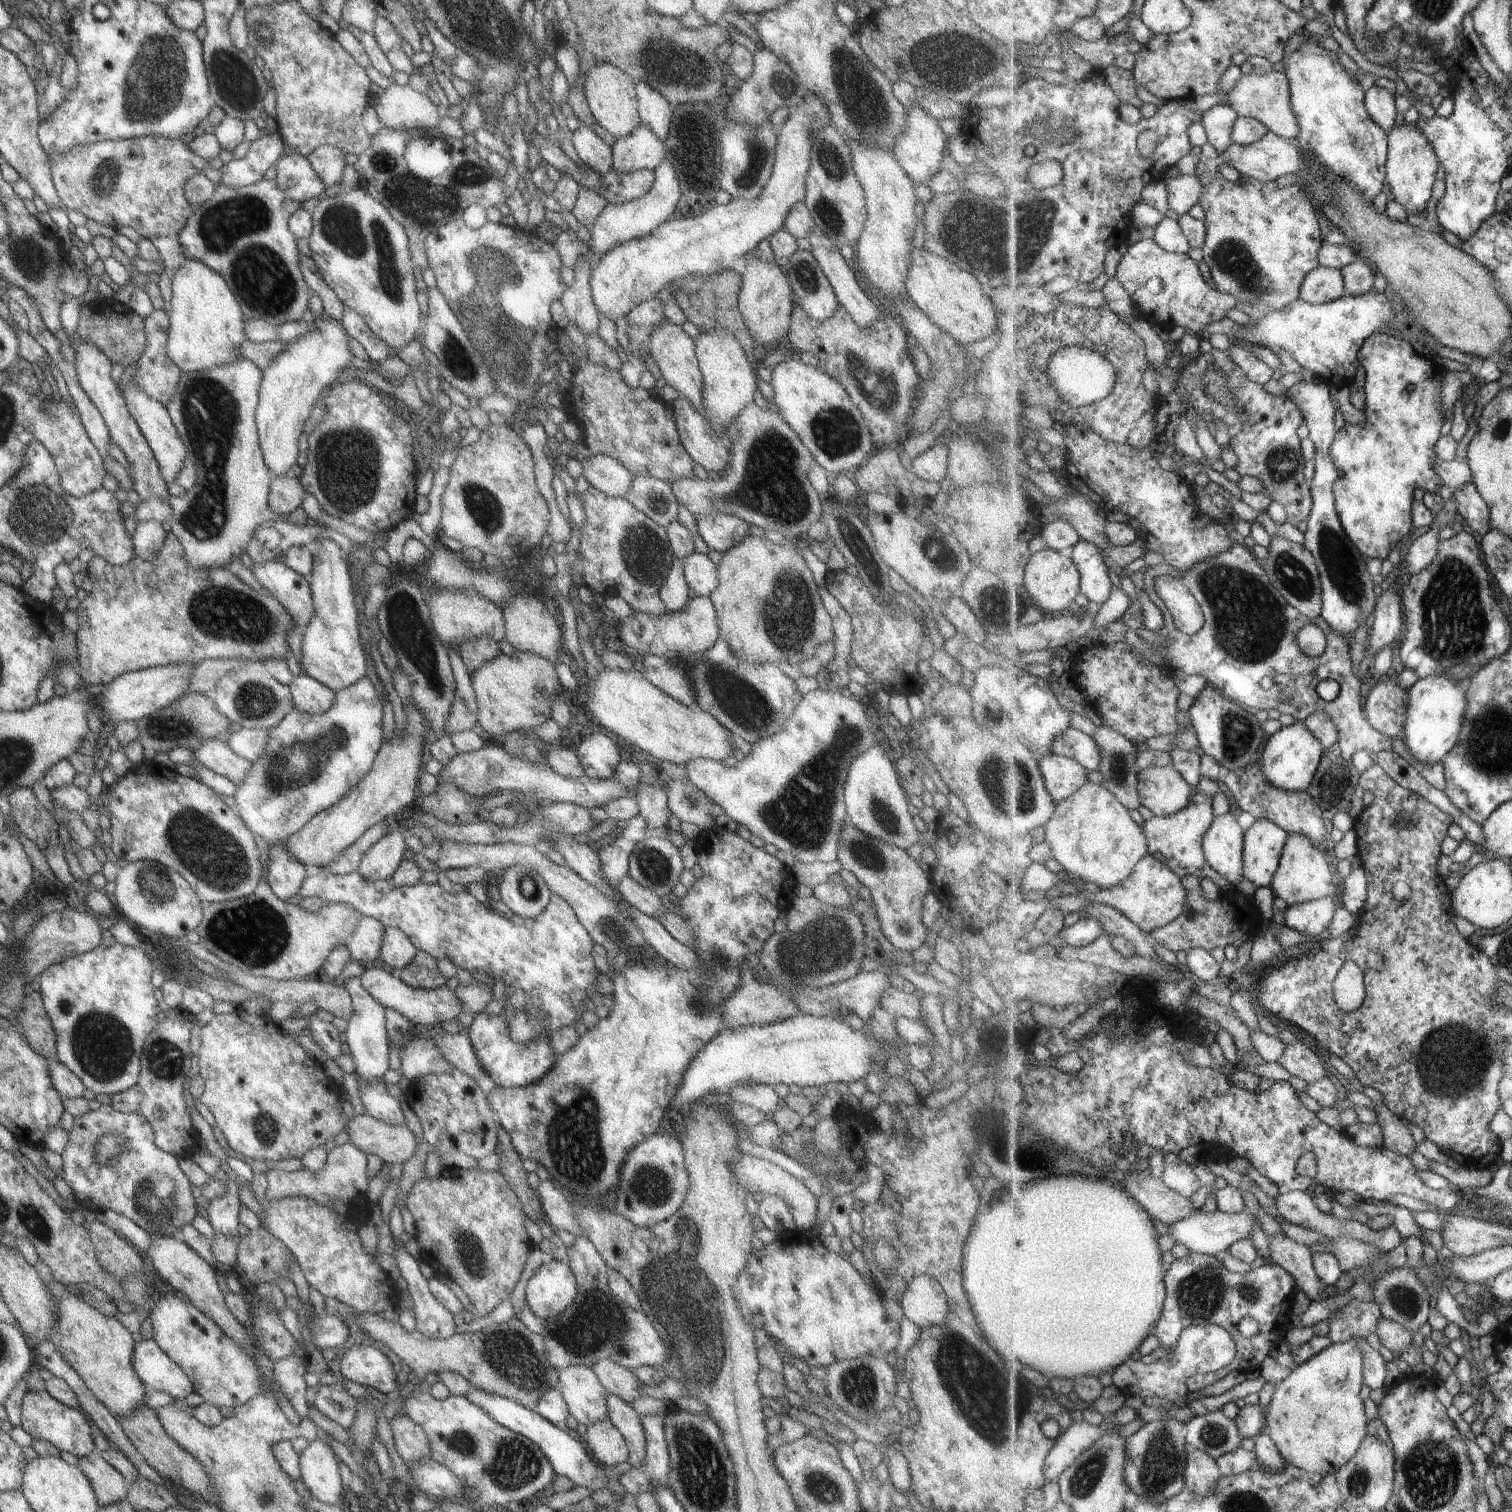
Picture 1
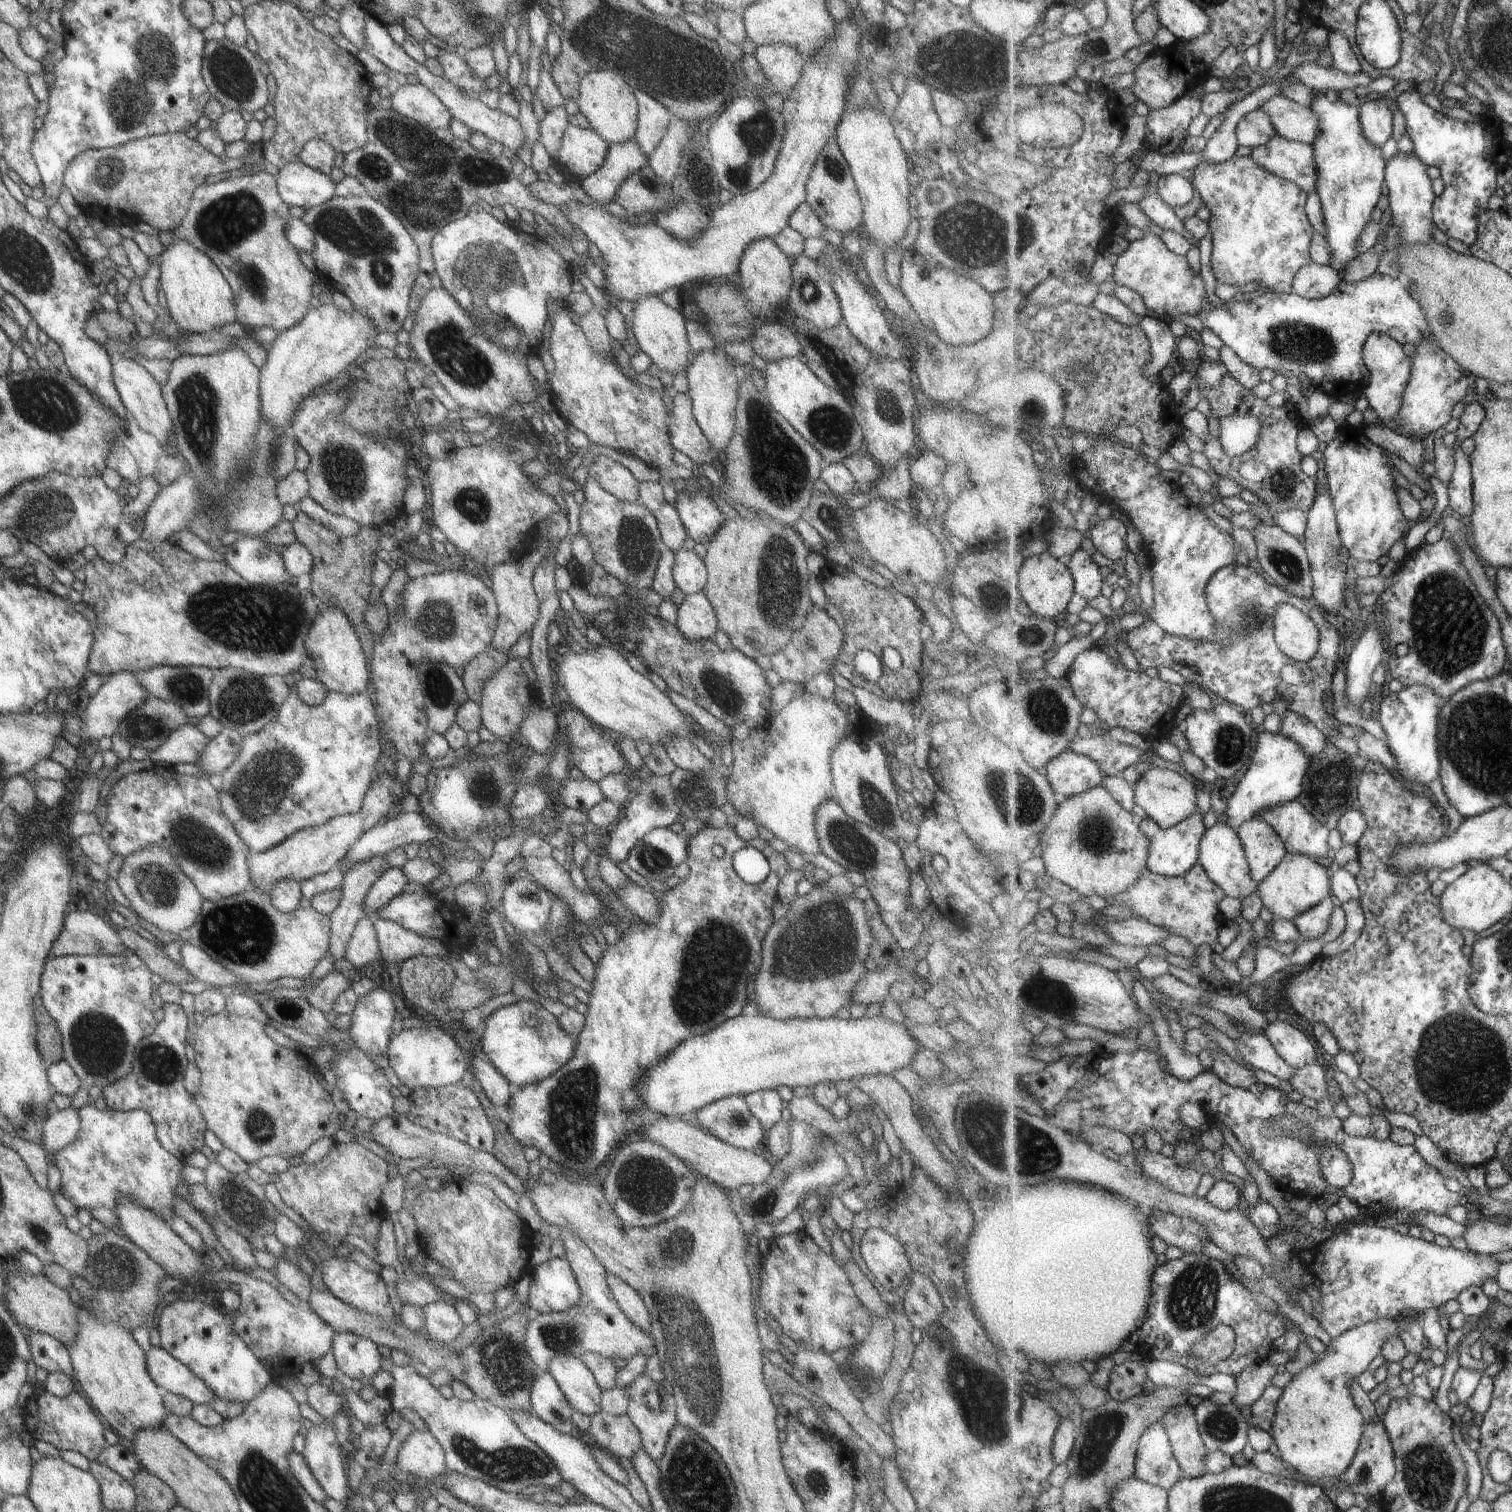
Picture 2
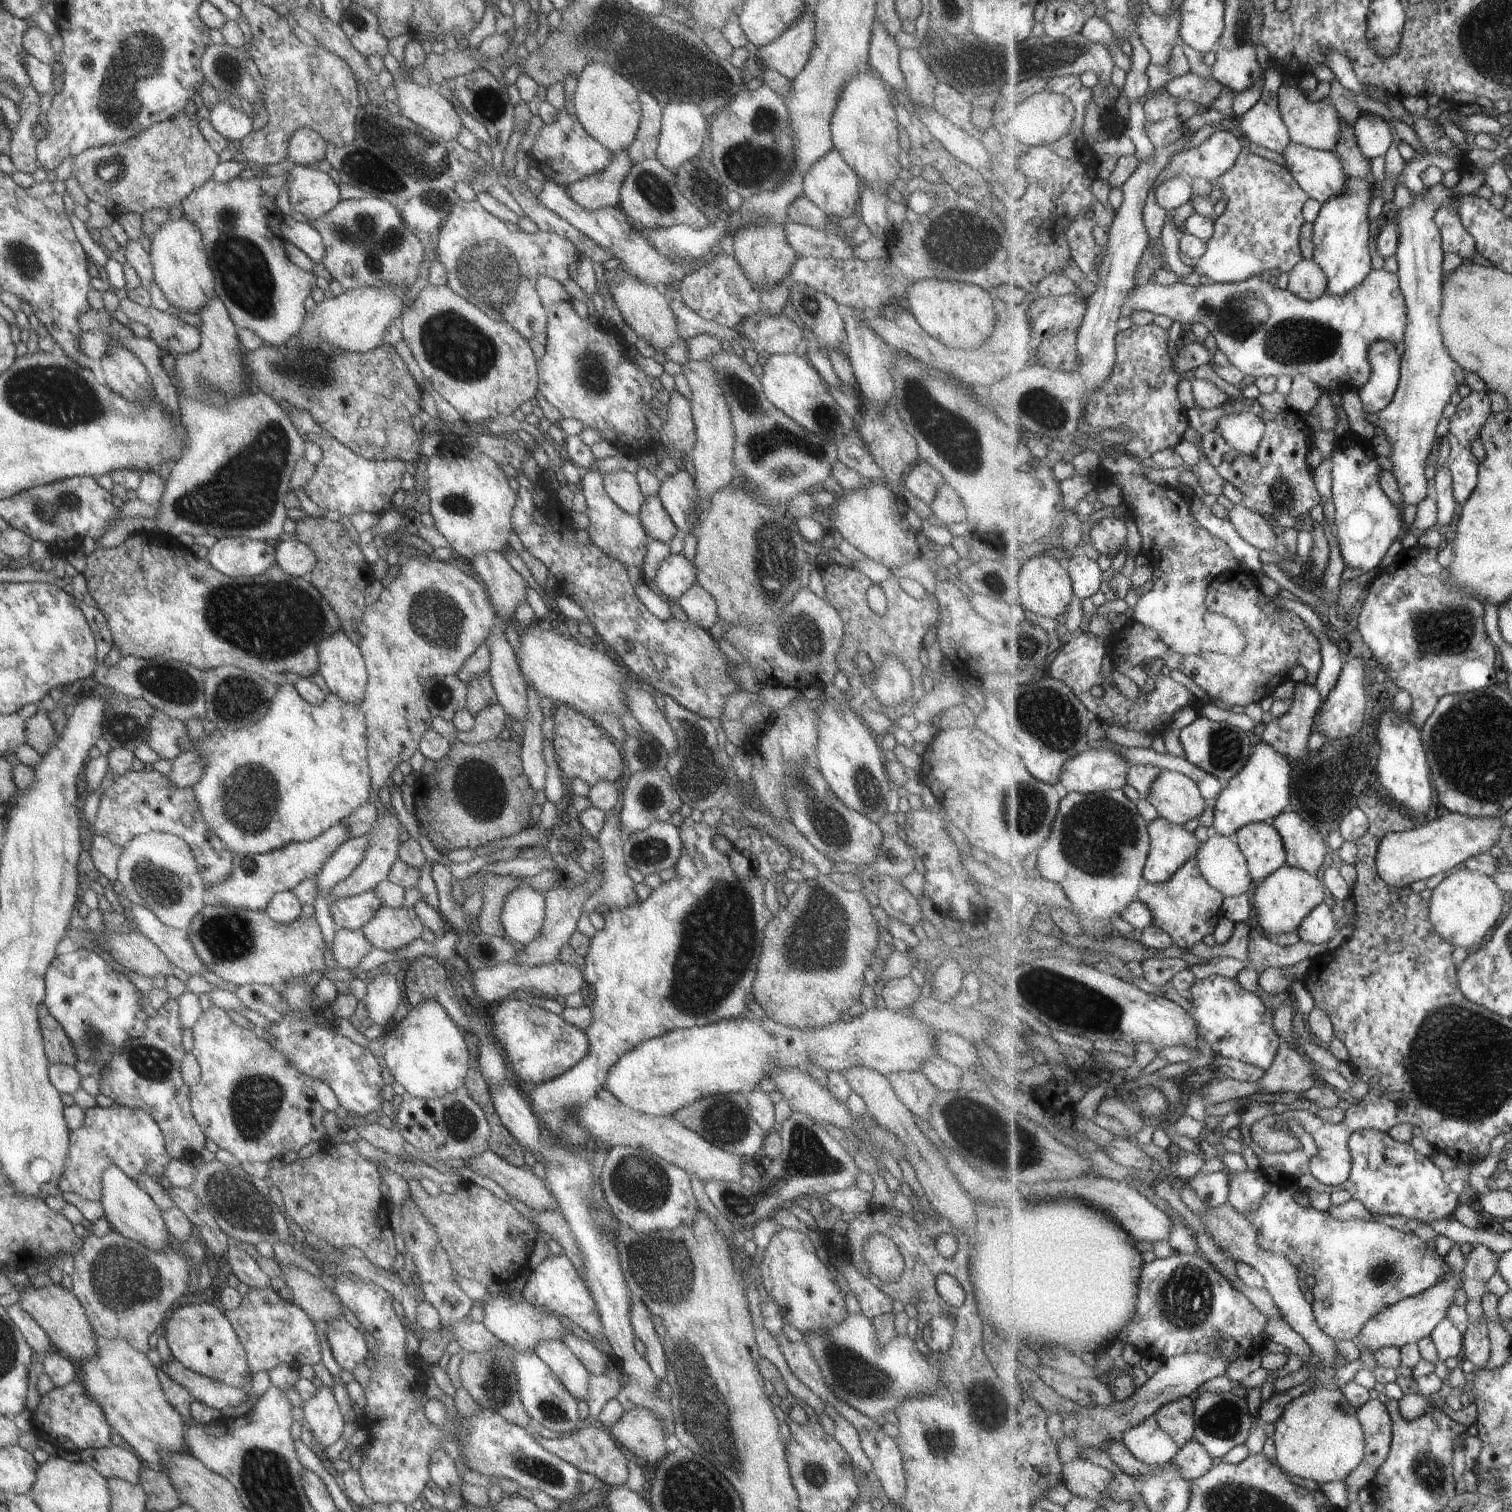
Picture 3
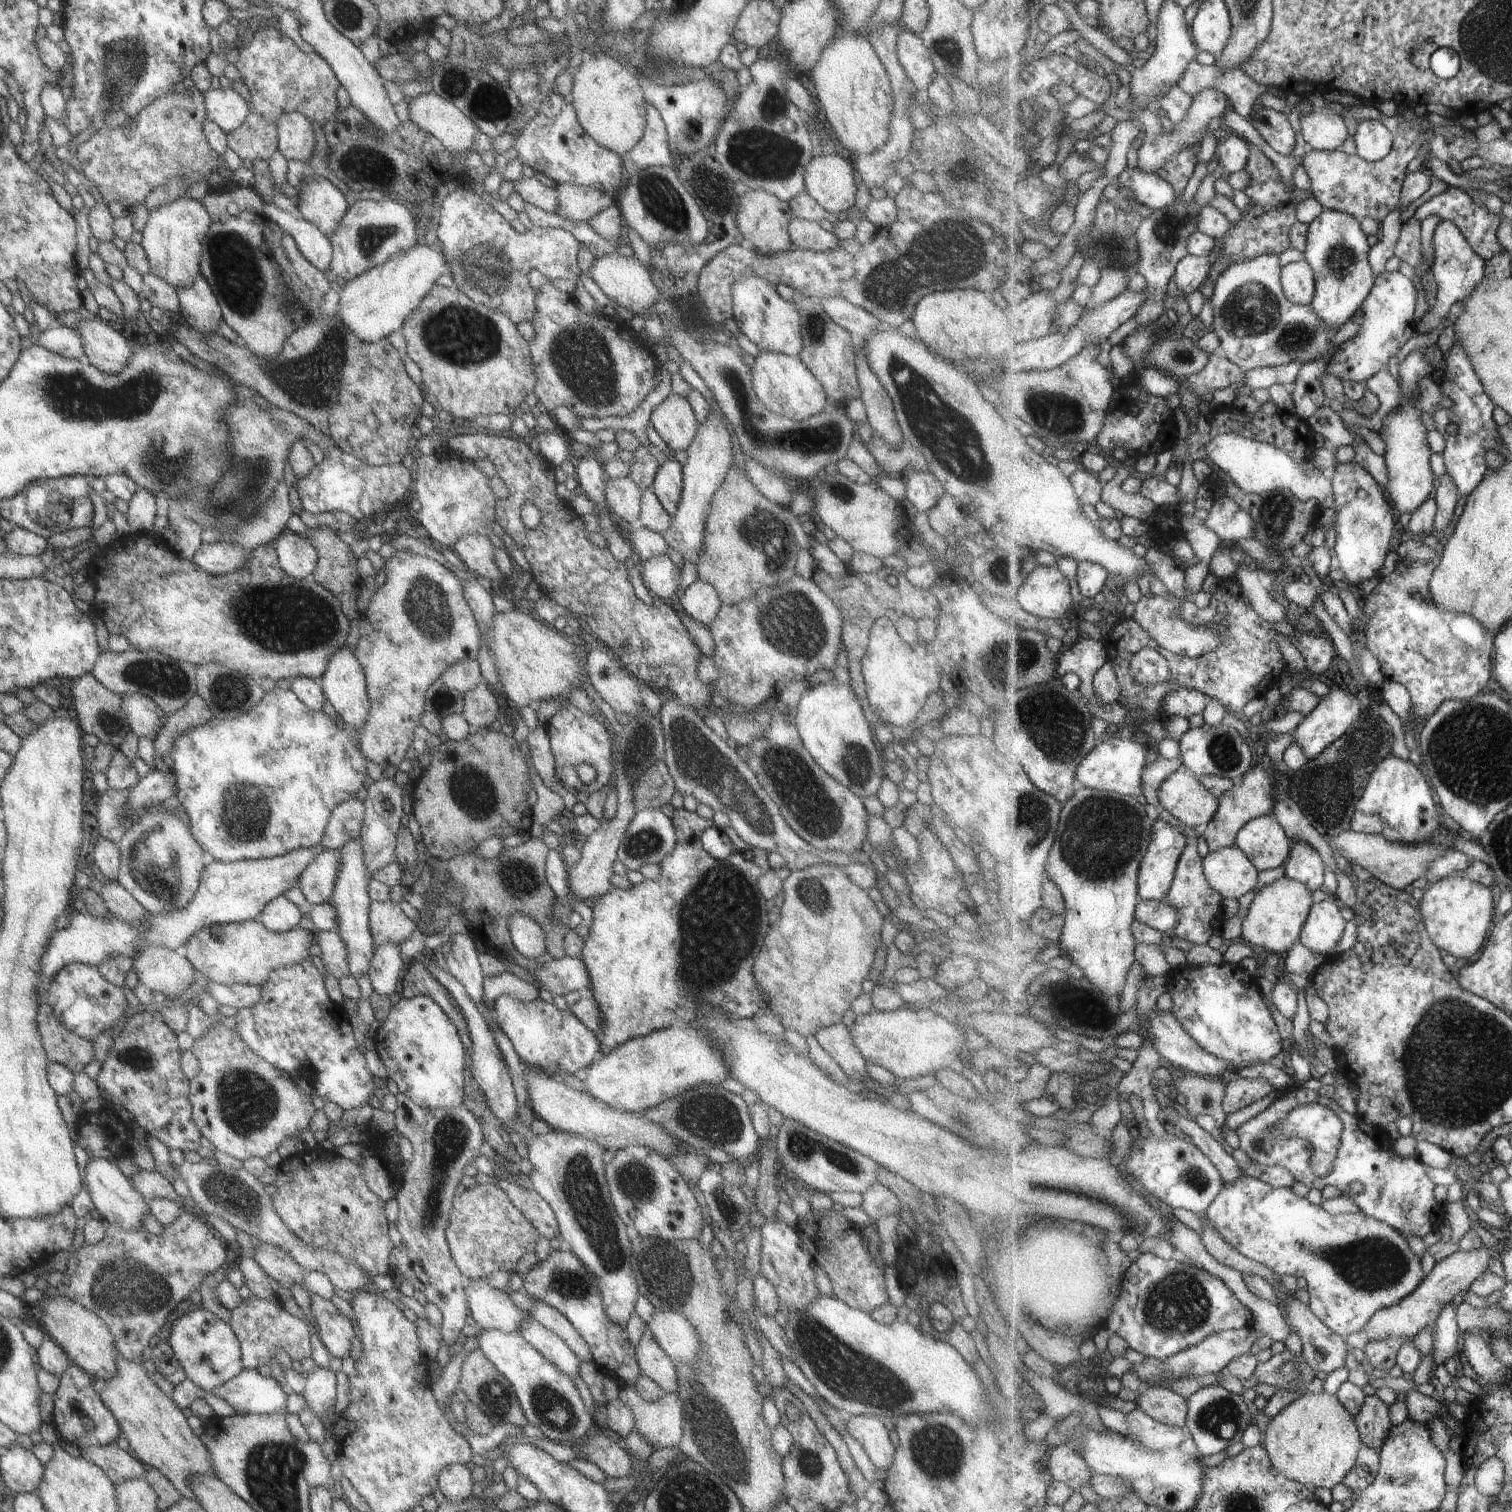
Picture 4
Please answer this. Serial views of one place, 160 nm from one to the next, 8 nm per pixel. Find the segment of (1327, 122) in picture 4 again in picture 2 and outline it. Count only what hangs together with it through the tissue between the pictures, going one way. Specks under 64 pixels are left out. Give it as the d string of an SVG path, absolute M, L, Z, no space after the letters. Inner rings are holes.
M1287 96L1271 97L1262 108L1269 114L1277 135L1286 140L1313 145L1321 136L1319 116L1315 116L1310 107L1298 104Z

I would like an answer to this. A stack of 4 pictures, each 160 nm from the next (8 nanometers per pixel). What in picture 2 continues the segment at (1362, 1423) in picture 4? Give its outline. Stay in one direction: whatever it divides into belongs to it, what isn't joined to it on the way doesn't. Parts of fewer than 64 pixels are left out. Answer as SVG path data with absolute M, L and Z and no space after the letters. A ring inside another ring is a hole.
M1379 1418L1367 1420L1364 1439L1360 1444L1360 1451L1357 1452L1349 1470L1344 1473L1345 1480L1353 1486L1355 1494L1360 1494L1367 1499L1372 1498L1378 1501L1381 1492L1385 1491L1385 1486L1389 1482L1392 1482L1396 1475L1396 1453L1393 1449L1392 1438L1389 1437L1389 1432L1385 1427L1384 1421Z

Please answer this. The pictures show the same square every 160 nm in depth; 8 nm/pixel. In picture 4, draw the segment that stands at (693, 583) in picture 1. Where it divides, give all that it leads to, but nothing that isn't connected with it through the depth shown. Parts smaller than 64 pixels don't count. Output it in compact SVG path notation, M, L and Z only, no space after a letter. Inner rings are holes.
M666 554L655 555L647 560L636 562L643 586L653 597L669 603L680 580L680 569Z

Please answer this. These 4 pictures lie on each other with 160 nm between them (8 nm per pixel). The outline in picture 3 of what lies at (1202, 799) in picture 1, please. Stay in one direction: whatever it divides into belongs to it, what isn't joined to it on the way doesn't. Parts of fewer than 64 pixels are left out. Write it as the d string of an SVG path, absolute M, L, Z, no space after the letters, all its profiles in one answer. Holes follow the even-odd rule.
M1157 817L1149 823L1151 850L1144 868L1144 882L1164 883L1195 858L1202 843L1185 826Z

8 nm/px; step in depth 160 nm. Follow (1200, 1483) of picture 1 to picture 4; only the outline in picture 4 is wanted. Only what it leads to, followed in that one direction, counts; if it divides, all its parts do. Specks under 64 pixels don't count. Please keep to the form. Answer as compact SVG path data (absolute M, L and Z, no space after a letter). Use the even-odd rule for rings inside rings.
M1144 1385L1136 1393L1139 1408L1159 1422L1187 1430L1188 1400L1163 1385Z

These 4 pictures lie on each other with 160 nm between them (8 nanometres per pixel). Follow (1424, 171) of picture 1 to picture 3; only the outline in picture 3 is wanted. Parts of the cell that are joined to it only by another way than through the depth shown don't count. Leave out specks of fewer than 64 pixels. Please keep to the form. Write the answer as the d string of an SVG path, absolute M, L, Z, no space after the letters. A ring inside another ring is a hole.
M1473 167L1468 173L1461 175L1461 182L1455 188L1447 188L1445 185L1437 185L1427 188L1428 191L1414 196L1413 202L1405 208L1398 209L1396 223L1398 226L1398 249L1395 254L1399 264L1398 276L1400 285L1408 304L1408 330L1404 338L1405 351L1402 355L1401 380L1395 398L1383 410L1368 415L1367 420L1376 427L1379 426L1390 442L1393 451L1390 456L1392 461L1392 473L1397 477L1400 489L1405 495L1406 505L1418 506L1427 498L1429 492L1429 480L1425 476L1427 458L1435 446L1437 434L1435 428L1443 420L1444 410L1451 402L1451 396L1459 390L1459 386L1465 383L1465 369L1448 353L1444 343L1443 332L1440 327L1440 312L1444 294L1443 252L1442 234L1436 223L1436 212L1452 198L1453 194L1476 194L1478 187L1485 184L1485 176L1477 168Z

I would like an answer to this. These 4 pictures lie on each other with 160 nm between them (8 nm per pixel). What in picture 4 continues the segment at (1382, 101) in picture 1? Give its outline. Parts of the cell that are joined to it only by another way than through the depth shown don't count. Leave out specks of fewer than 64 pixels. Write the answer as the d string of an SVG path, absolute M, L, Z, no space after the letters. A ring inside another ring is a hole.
M1365 119L1357 124L1355 142L1357 155L1368 161L1385 158L1394 145L1394 131L1389 130L1381 120Z

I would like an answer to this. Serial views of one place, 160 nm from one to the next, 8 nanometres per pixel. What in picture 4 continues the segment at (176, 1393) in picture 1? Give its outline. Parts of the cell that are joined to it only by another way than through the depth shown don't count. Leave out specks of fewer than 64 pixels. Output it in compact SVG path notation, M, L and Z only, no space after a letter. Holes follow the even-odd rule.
M242 1369L209 1393L224 1399L235 1413L264 1415L273 1411L285 1413L287 1392L273 1378L261 1376L257 1369Z

